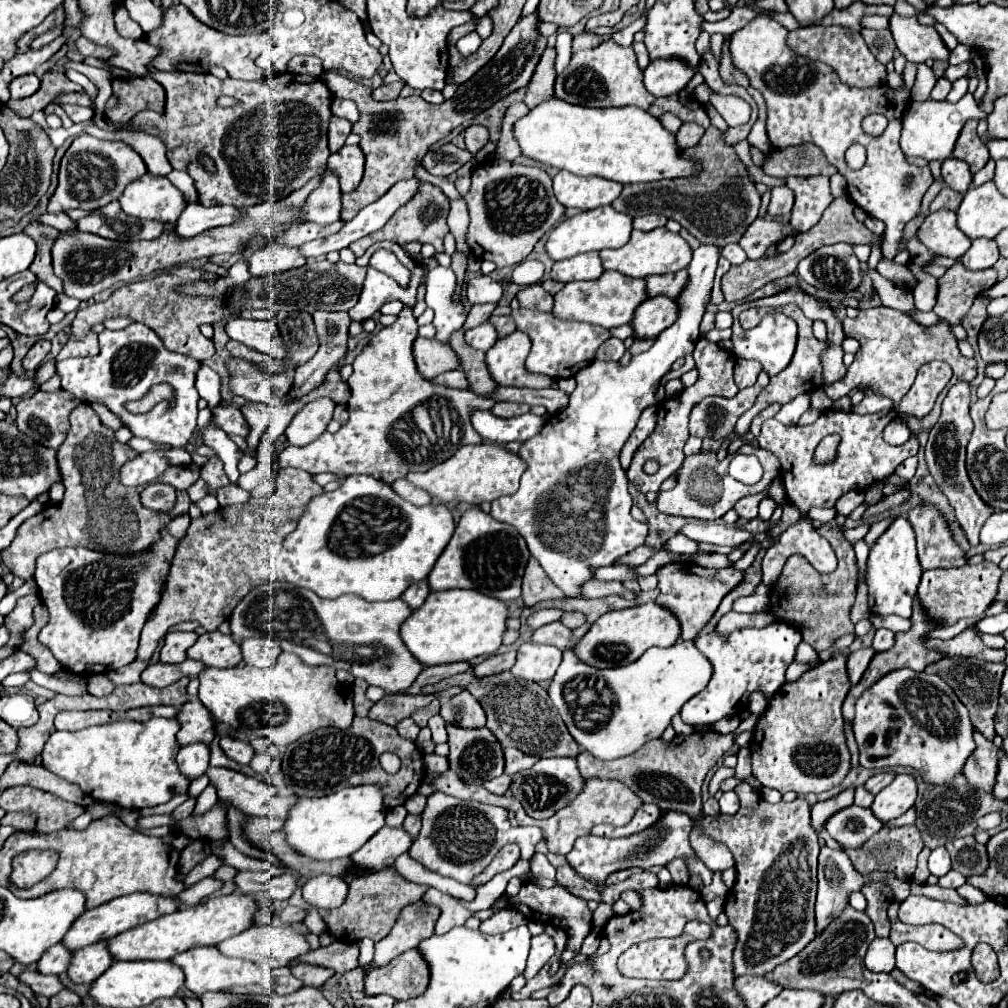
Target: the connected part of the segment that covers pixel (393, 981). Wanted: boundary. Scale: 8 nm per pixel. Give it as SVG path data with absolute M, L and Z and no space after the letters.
M418 948L394 958L386 968L370 968L364 976L364 992L368 996L388 994L394 1000L416 998L428 988L428 964Z

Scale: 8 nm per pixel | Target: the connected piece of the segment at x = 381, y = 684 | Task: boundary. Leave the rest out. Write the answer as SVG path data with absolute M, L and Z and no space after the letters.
M270 582L250 590L232 610L230 628L236 638L278 638L284 652L298 654L310 666L344 668L356 678L362 678L388 694L396 694L410 688L424 670L400 638L400 626L410 614L412 610L404 600L368 602L352 594L324 600L310 590L288 582Z

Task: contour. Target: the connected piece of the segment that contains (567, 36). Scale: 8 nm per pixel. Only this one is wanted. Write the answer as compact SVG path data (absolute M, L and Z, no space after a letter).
M558 32L558 38L556 38L556 72L562 72L566 68L566 64L570 62L570 56L572 56L572 34L570 32Z

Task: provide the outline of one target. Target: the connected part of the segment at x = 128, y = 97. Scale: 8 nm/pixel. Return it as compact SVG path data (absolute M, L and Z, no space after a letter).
M114 78L112 88L120 96L120 104L106 112L106 118L112 122L128 122L142 110L162 112L165 108L164 88L152 78Z

